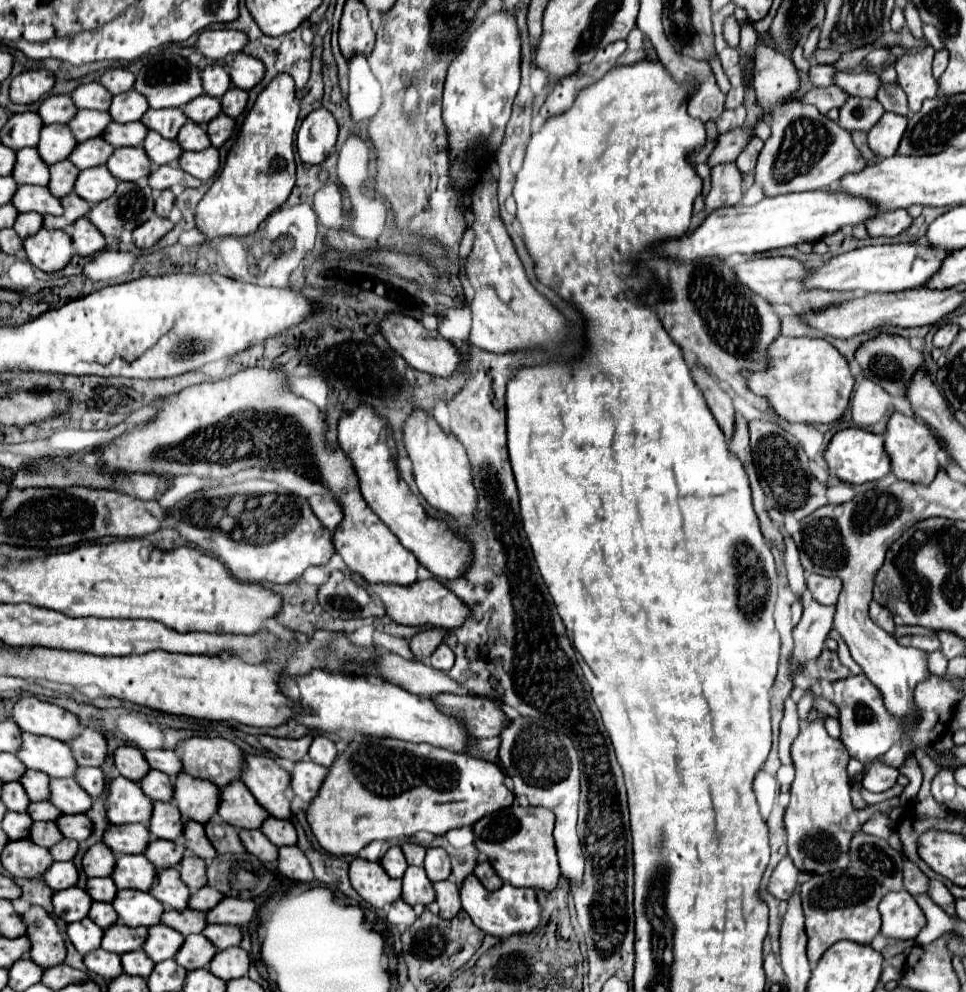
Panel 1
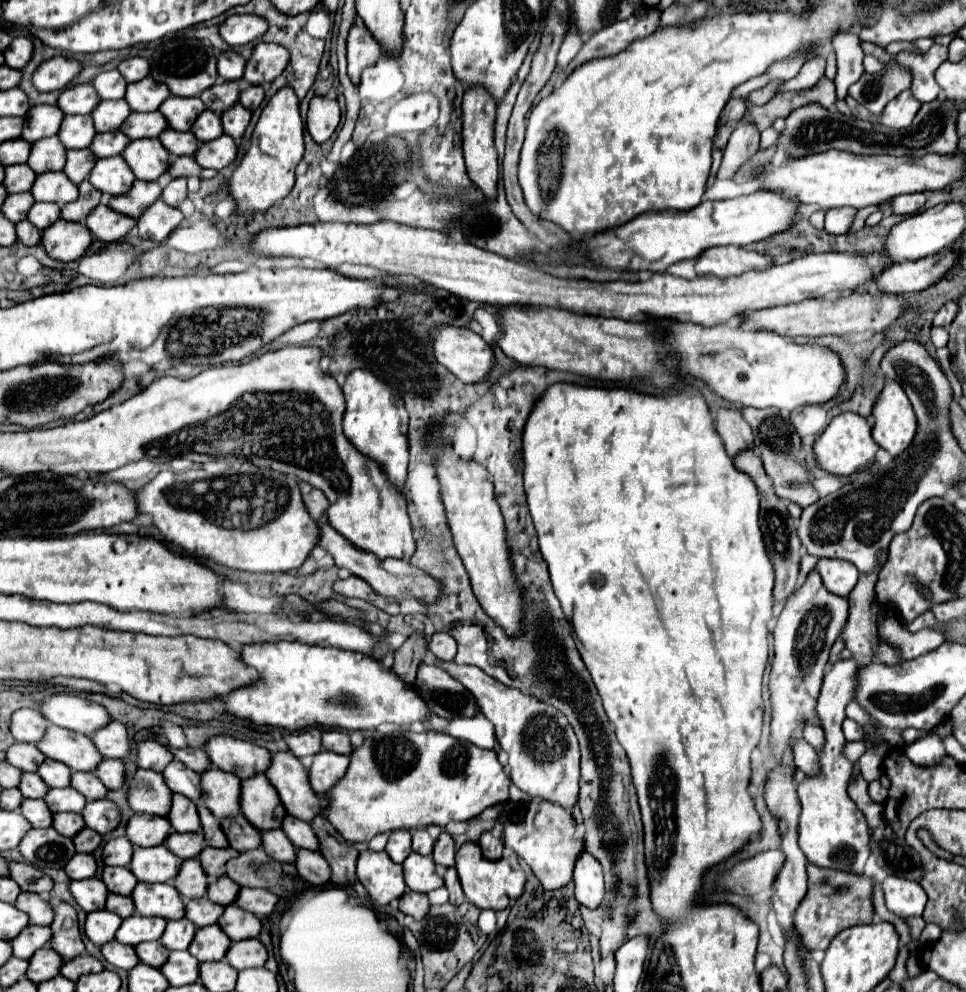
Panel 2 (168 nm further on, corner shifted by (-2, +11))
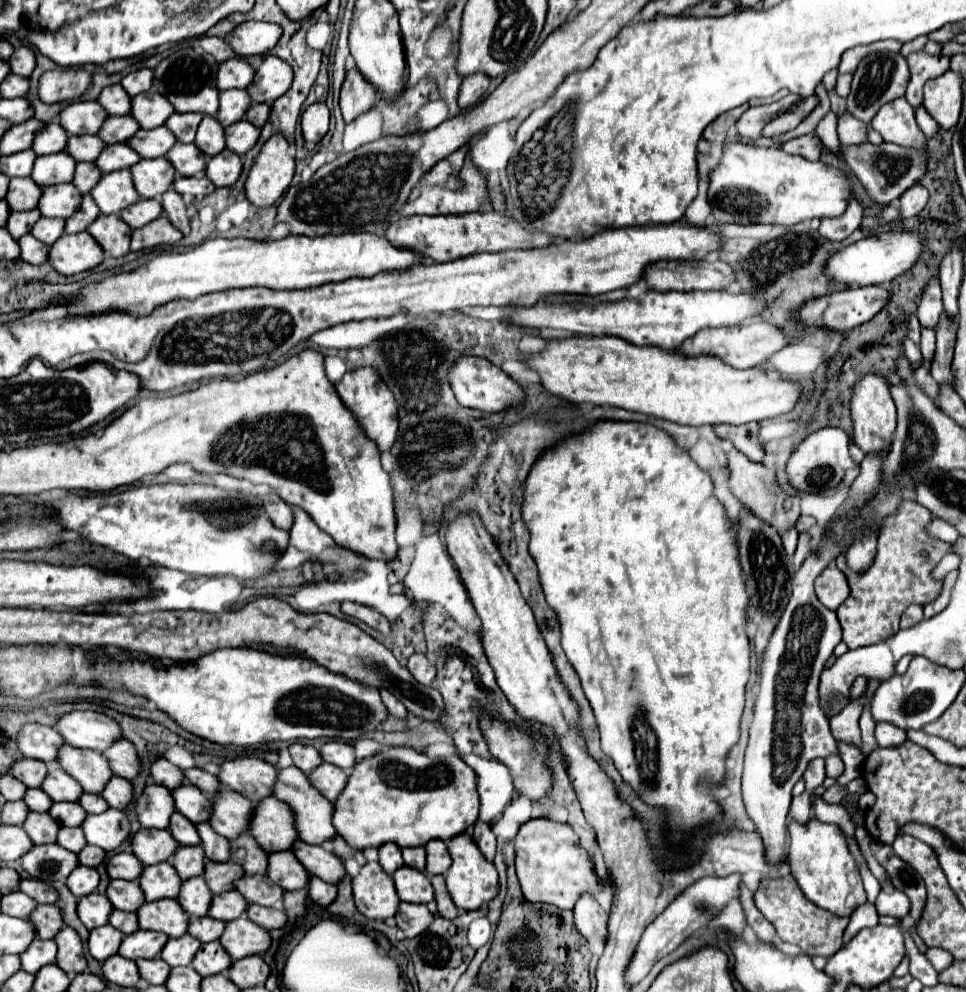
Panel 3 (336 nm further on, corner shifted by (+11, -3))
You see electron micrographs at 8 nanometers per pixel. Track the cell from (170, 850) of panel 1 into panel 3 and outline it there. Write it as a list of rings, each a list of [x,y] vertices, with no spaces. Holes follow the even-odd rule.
[[[181,846],[173,856],[173,866],[183,880],[201,876],[205,870],[205,850],[201,846]]]

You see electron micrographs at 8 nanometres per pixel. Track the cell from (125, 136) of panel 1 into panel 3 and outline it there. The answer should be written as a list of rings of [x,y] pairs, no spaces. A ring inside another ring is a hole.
[[[161,126],[153,130],[139,130],[129,140],[129,146],[137,150],[141,158],[161,158],[171,150],[175,142],[177,142],[175,134],[167,126]]]

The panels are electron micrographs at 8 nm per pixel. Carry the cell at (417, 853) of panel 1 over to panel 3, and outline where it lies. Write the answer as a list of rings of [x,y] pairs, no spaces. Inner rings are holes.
[[[417,846],[417,848],[405,848],[403,850],[403,858],[405,858],[405,864],[415,868],[415,870],[425,870],[425,848],[423,846]]]

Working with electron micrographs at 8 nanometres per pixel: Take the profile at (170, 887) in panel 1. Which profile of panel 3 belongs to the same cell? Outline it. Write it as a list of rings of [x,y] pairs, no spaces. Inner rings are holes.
[[[195,876],[183,882],[181,886],[181,894],[179,894],[179,904],[183,906],[183,910],[193,916],[193,918],[203,918],[209,912],[211,900],[213,900],[213,892],[209,890],[207,882],[203,876]]]

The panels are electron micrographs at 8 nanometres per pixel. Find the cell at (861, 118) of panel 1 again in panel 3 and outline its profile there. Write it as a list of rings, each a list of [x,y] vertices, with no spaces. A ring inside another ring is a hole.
[[[871,52],[859,62],[857,70],[853,72],[851,92],[847,96],[847,112],[851,112],[855,118],[863,122],[871,122],[871,118],[883,104],[905,96],[907,82],[909,82],[909,68],[901,52]]]

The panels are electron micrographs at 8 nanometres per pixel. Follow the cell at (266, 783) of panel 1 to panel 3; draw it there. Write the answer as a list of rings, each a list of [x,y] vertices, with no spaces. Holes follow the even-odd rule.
[[[289,766],[285,770],[279,770],[273,796],[283,800],[283,802],[287,802],[293,808],[295,824],[297,824],[297,830],[299,830],[299,836],[301,836],[303,842],[307,842],[307,844],[323,844],[323,842],[335,838],[337,832],[333,830],[333,824],[331,824],[333,802],[329,802],[321,792],[317,792],[315,786],[309,782],[309,778],[297,766]]]

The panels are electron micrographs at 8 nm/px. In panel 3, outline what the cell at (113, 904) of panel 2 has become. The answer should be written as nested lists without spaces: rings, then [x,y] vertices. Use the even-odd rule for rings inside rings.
[[[113,910],[111,918],[109,918],[109,924],[115,926],[117,930],[121,930],[125,936],[127,936],[127,934],[133,934],[133,932],[139,930],[139,926],[137,926],[137,914],[135,914],[135,912]]]

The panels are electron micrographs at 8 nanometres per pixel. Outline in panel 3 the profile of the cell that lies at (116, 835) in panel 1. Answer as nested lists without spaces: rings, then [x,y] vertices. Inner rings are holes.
[[[141,828],[131,842],[133,854],[141,858],[143,866],[167,862],[177,852],[177,846],[179,844],[175,842],[173,834],[169,834],[169,830],[147,830],[147,828]]]

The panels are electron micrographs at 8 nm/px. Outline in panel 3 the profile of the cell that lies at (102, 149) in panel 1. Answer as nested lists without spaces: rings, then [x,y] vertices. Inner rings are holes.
[[[117,144],[117,146],[107,146],[101,152],[101,156],[95,160],[95,164],[107,174],[107,172],[131,168],[139,160],[141,160],[141,156],[129,144]]]

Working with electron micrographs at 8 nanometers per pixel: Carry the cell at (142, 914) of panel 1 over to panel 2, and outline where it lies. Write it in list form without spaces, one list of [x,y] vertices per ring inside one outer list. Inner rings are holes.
[[[136,884],[130,898],[140,916],[160,916],[166,920],[184,916],[184,902],[170,884]]]

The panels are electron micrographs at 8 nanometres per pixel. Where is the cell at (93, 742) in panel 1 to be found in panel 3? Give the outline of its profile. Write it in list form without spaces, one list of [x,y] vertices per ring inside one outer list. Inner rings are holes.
[[[117,740],[109,750],[103,752],[109,758],[113,774],[133,780],[141,772],[141,756],[129,740]]]

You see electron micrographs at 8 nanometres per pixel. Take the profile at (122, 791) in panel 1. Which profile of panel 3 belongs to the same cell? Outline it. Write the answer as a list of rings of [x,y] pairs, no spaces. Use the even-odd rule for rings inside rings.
[[[151,784],[137,798],[137,816],[145,828],[167,828],[175,812],[171,790],[161,784]]]

